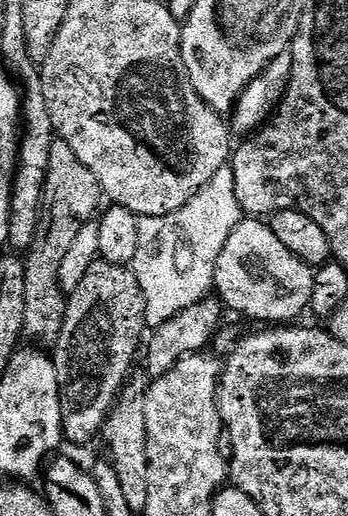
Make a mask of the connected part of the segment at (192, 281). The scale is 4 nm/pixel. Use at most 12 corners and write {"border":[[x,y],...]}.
{"border":[[228,164],[168,216],[132,263],[157,328],[214,290],[244,220]]}

